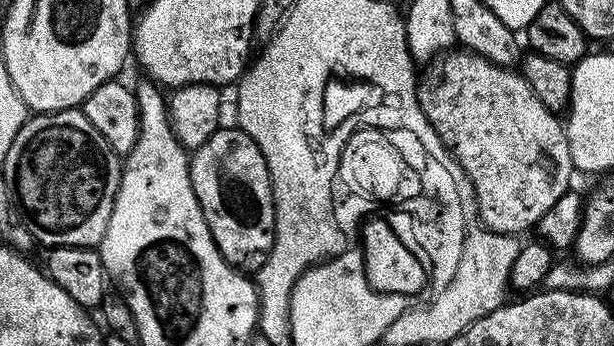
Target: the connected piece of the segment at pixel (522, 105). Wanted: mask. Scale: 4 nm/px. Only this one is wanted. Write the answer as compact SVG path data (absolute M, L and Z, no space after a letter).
M457 48L446 53L444 57L434 61L426 70L429 71L426 72L425 79L420 79L417 82L417 99L427 116L427 120L435 128L441 143L449 149L449 153L452 154L455 161L460 164L463 172L470 178L470 182L474 186L474 195L477 197L476 217L479 219L480 225L486 230L494 230L500 234L514 236L521 236L524 230L532 231L543 216L543 212L549 211L555 205L555 200L559 200L559 196L563 196L571 189L572 182L569 181L575 177L573 161L571 160L571 148L567 144L562 119L554 111L543 108L543 103L540 102L539 96L535 96L535 92L531 92L531 84L527 84L527 80L522 78L516 69L508 66L497 66L494 62L488 62L486 58L480 58L478 54L464 48Z

